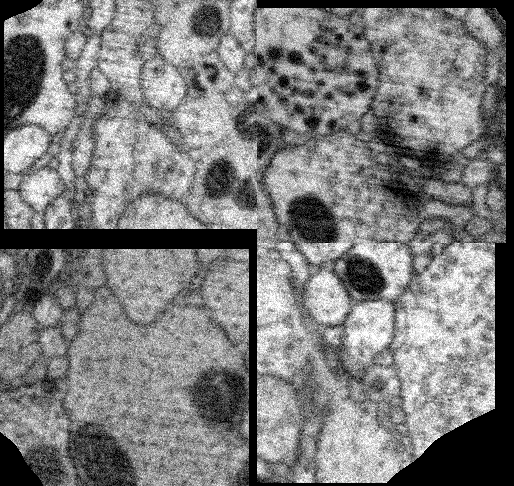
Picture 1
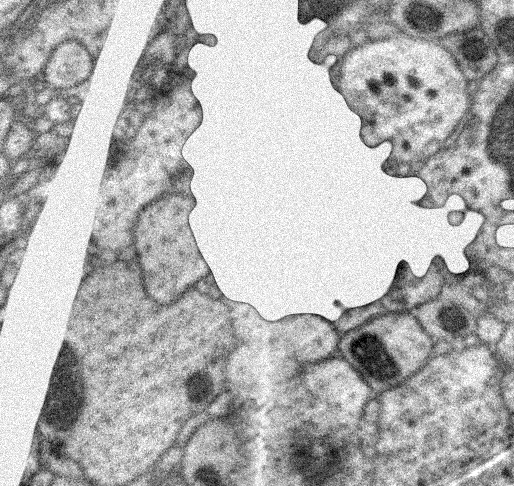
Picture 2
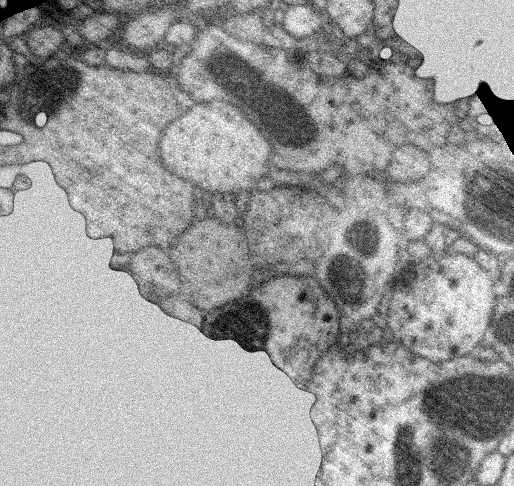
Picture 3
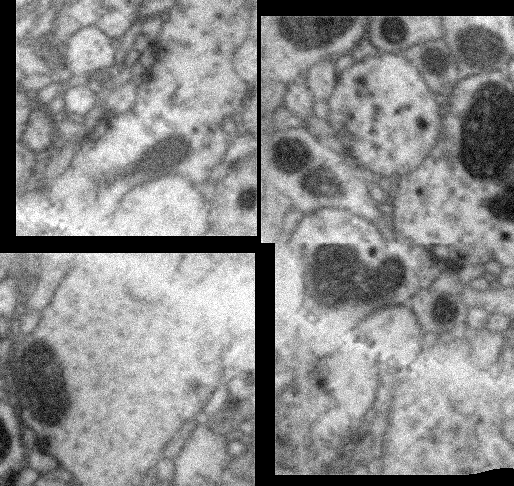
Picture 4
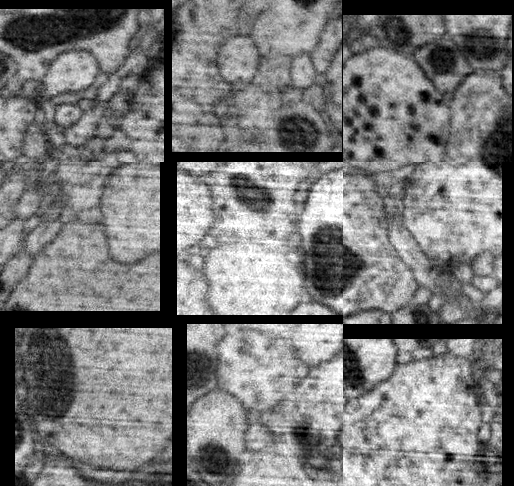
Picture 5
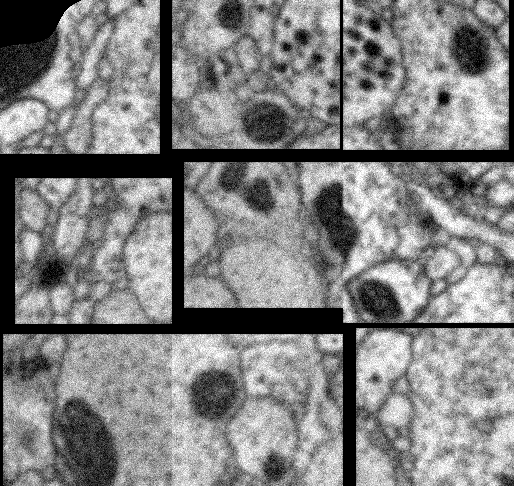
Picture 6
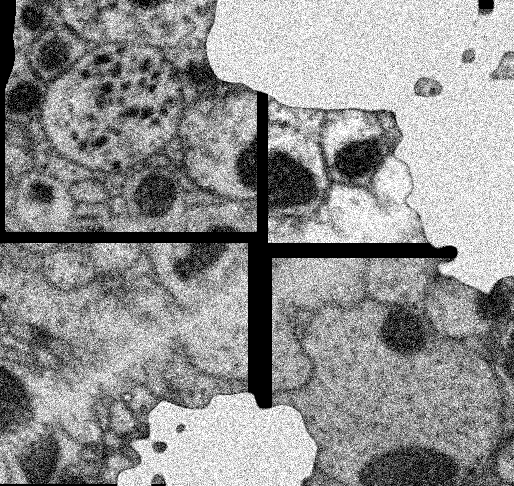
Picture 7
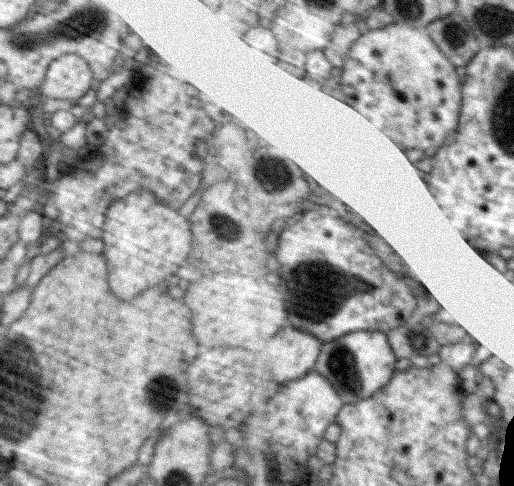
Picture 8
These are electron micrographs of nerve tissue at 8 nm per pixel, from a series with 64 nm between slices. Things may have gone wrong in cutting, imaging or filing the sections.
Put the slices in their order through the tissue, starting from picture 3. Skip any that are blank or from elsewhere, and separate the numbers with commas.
3, 4, 2, 8, 5, 7, 6, 1

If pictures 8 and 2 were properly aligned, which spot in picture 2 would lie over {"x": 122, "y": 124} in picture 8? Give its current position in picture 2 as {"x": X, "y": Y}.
{"x": 154, "y": 120}

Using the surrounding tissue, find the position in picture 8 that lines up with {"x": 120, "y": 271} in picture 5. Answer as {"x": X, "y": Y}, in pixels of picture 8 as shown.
{"x": 119, "y": 300}

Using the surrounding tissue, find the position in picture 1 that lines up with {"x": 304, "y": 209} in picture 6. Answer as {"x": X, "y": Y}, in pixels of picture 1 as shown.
{"x": 280, "y": 228}

